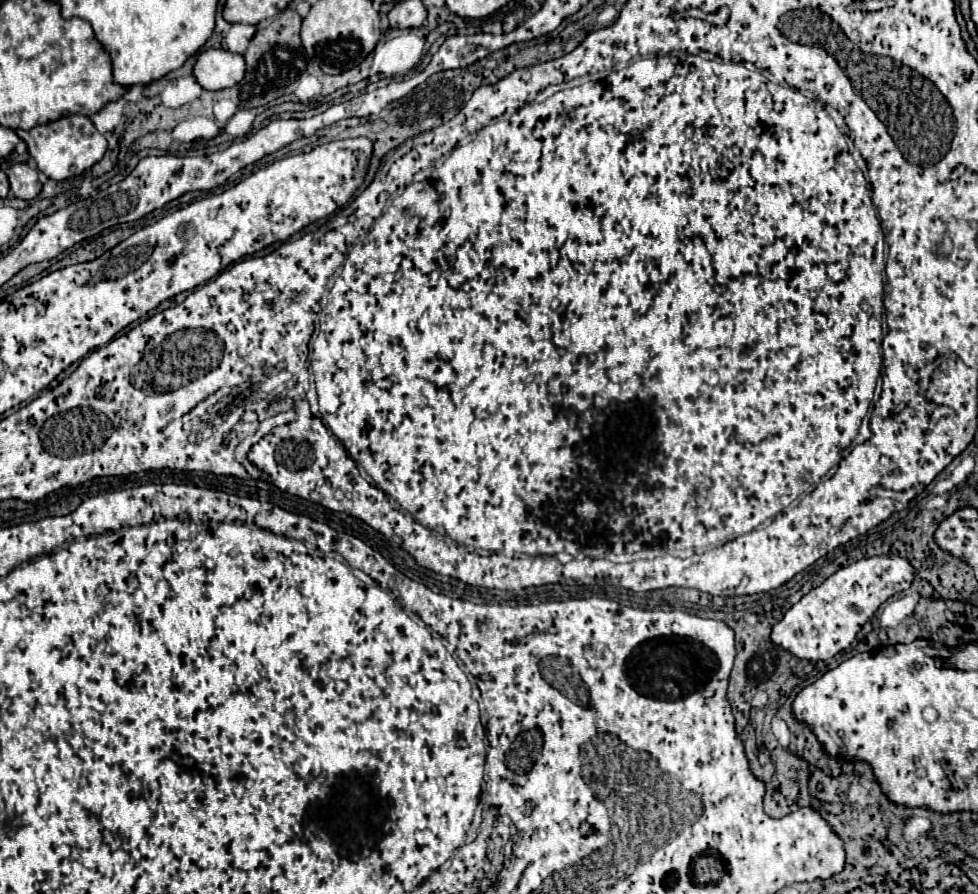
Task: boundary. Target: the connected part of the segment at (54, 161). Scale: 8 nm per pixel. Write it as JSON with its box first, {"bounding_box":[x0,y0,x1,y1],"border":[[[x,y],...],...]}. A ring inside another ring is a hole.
{"bounding_box":[16,114,108,180],"border":[[[82,114],[64,116],[60,120],[40,124],[30,130],[18,130],[16,134],[26,142],[28,152],[36,160],[38,170],[44,172],[52,180],[66,180],[72,176],[80,176],[84,170],[88,170],[96,162],[100,162],[108,148],[106,138],[96,130],[92,120]]]}

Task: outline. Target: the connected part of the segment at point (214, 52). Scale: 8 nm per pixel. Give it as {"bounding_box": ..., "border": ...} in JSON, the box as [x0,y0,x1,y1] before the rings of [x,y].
{"bounding_box":[194,48,244,90],"border":[[[210,48],[198,54],[194,76],[204,90],[224,90],[236,86],[244,78],[244,58],[228,50]]]}

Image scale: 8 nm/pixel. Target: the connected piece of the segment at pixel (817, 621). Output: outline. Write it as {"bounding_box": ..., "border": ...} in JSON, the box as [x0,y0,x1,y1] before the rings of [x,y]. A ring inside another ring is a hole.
{"bounding_box":[772,556,916,660],"border":[[[872,556],[832,574],[824,584],[810,590],[772,628],[772,642],[802,660],[830,660],[846,650],[862,626],[888,598],[908,590],[916,578],[914,566],[900,556]]]}

